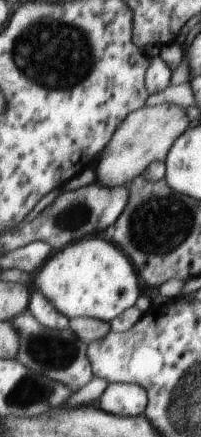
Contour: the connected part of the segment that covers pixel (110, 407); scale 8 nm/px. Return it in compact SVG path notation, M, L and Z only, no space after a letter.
M110 384L100 401L100 410L116 416L140 416L145 412L147 394L137 384Z

